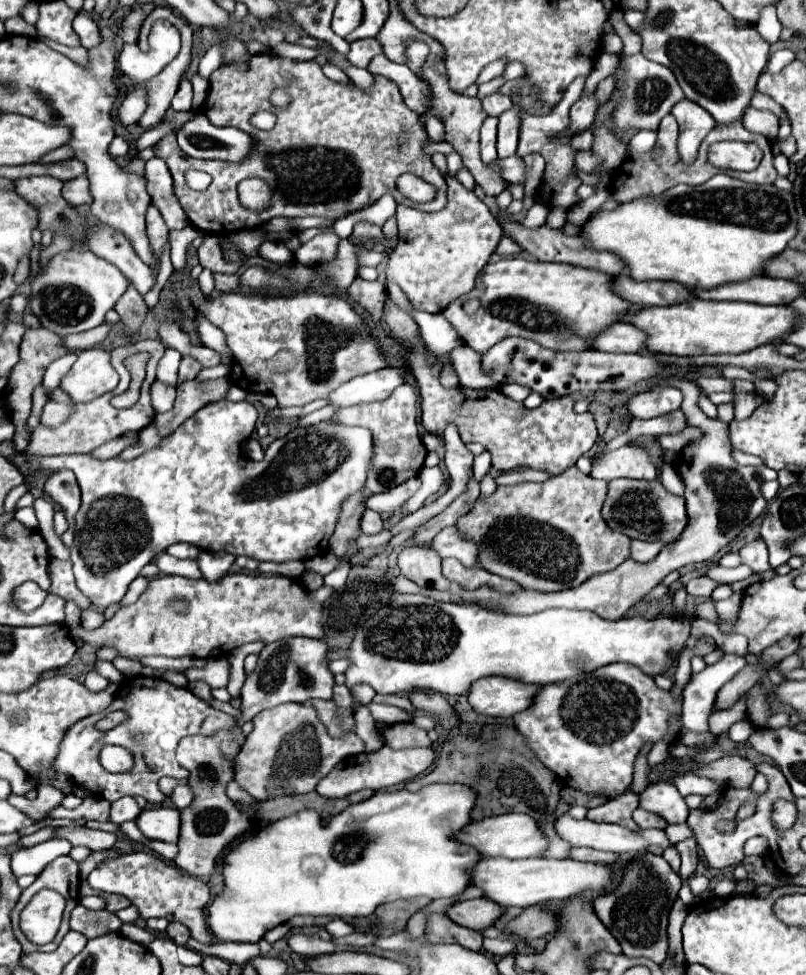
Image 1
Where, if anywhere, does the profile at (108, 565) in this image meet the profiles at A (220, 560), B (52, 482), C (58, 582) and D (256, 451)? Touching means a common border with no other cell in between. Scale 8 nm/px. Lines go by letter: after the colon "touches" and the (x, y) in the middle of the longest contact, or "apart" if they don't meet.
A: touches (219, 550)
B: touches (77, 484)
C: touches (76, 584)
D: touches (249, 457)

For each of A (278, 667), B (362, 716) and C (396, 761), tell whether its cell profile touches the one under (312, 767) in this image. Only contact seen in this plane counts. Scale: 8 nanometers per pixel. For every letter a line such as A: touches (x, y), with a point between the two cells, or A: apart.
A: touches (277, 705)
B: touches (361, 738)
C: touches (335, 766)

